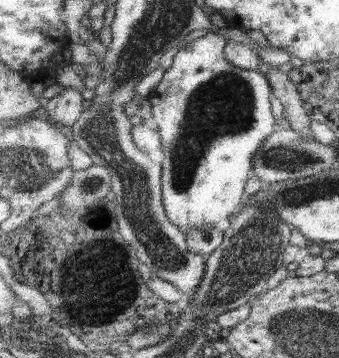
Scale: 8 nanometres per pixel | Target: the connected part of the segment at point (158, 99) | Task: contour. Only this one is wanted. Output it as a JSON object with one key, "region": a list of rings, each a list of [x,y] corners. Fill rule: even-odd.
{"region":[[[209,32],[205,37],[194,39],[189,45],[185,45],[173,57],[173,64],[165,71],[163,80],[151,90],[148,99],[152,104],[153,125],[160,132],[163,139],[163,201],[166,213],[173,224],[176,224],[180,230],[186,233],[190,228],[212,223],[216,225],[218,221],[230,217],[240,205],[244,205],[246,198],[246,185],[250,179],[250,173],[254,174],[254,155],[266,141],[278,129],[278,120],[274,116],[272,106],[273,87],[268,80],[267,75],[262,75],[259,71],[244,70],[235,67],[225,55],[226,47],[229,45],[228,39]]]}

